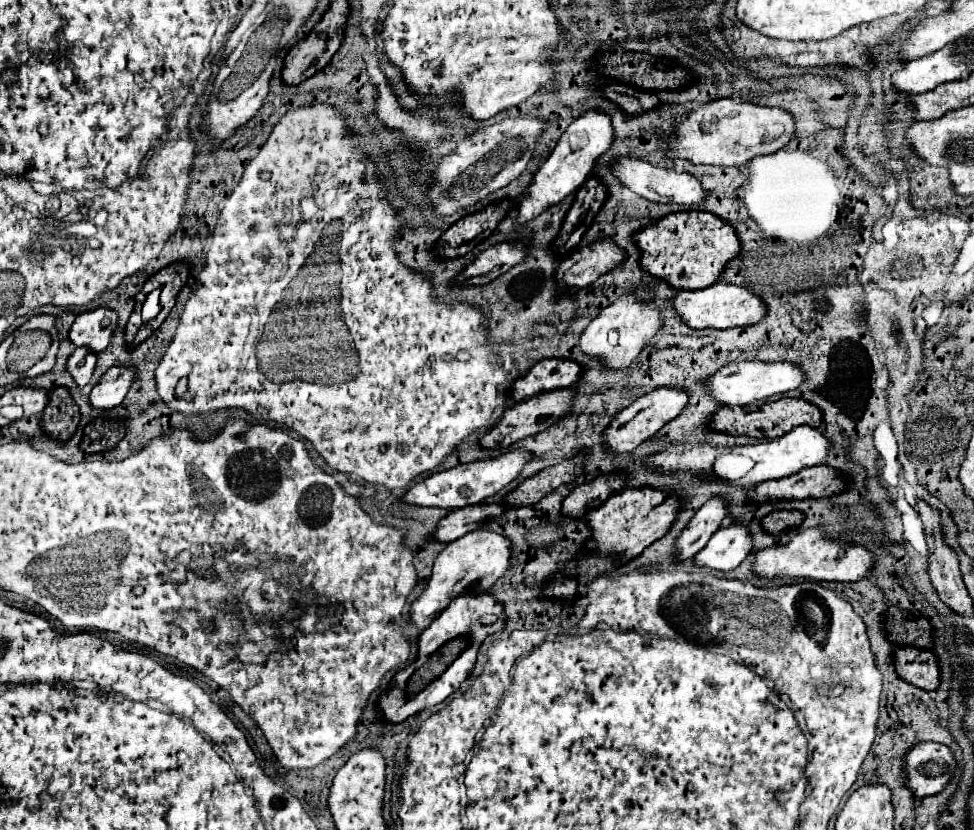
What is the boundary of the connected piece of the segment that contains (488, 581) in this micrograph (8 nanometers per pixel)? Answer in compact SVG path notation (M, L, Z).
M476 529L472 533L466 533L454 541L450 541L444 551L436 557L432 577L428 579L428 587L424 593L414 601L410 619L418 625L418 629L426 629L434 617L438 617L454 597L470 589L474 581L478 581L476 591L484 591L486 587L492 587L508 569L512 559L512 541L510 537L494 531Z

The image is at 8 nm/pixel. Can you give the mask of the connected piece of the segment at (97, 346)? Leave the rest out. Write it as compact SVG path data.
M98 307L92 311L82 311L72 329L70 329L70 341L80 347L90 347L94 353L100 353L110 345L114 331L118 327L118 311L108 307Z

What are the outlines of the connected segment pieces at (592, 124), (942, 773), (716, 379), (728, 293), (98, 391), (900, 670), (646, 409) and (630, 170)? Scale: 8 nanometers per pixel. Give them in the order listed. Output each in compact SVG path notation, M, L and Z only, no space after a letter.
M590 109L586 113L582 113L560 137L558 145L554 147L554 151L550 153L550 157L546 159L546 163L536 171L534 181L528 189L528 197L524 197L518 203L518 223L528 223L530 219L538 217L544 209L556 205L558 201L562 201L566 195L570 195L572 191L576 191L584 179L588 177L588 173L594 167L594 161L604 155L614 143L614 127L612 127L612 117L600 109Z
M942 743L918 745L910 757L906 757L906 785L918 793L918 797L940 793L954 777L958 761L954 751Z
M742 361L742 363L728 363L720 367L708 381L708 389L716 401L724 405L750 405L760 399L768 399L776 393L786 393L790 389L800 387L806 381L806 371L796 361Z
M714 283L706 289L696 291L680 291L674 299L674 307L680 313L682 321L692 329L728 329L728 327L744 327L762 321L768 313L768 305L762 297L750 293L746 287L738 287L732 283Z
M114 365L90 391L90 403L98 409L112 409L120 405L120 401L126 397L128 389L132 387L134 379L136 379L136 367Z
M898 647L894 657L896 673L904 677L904 681L910 681L912 685L918 685L926 691L932 691L940 685L940 665L938 657L932 651L916 647Z
M658 387L658 389L638 397L630 407L626 407L622 413L618 413L616 419L610 423L610 427L604 433L606 445L610 447L610 451L618 451L618 453L638 447L642 441L650 439L662 425L666 425L672 417L676 417L686 407L688 399L690 399L690 395L676 387Z
M618 159L618 163L614 165L614 175L626 185L630 187L636 195L650 199L650 201L658 201L658 203L682 203L682 205L702 205L702 201L706 201L708 191L700 185L700 181L692 175L692 173L676 173L674 169L662 169L662 167L654 167L648 161L642 159Z

